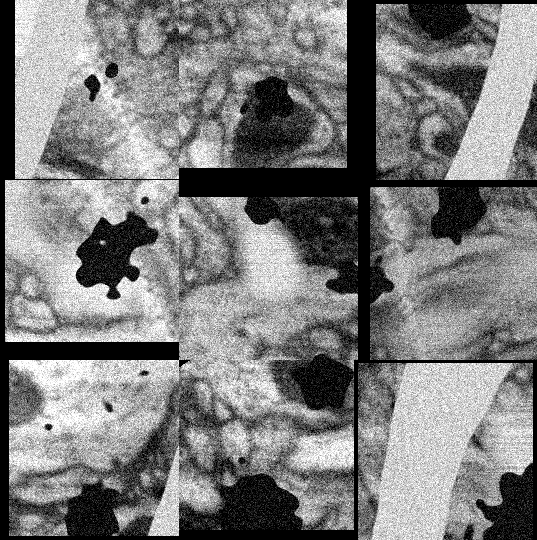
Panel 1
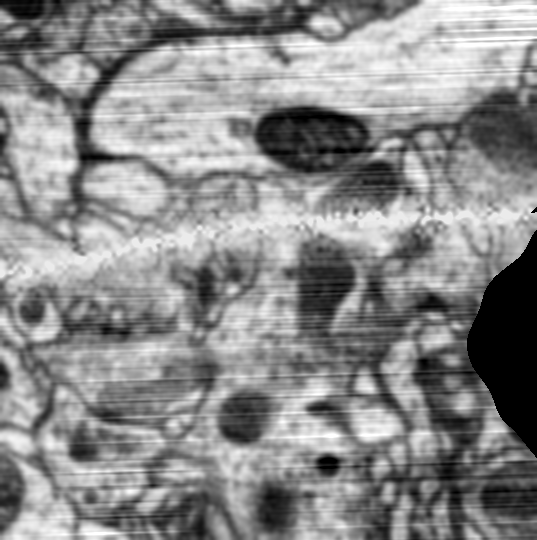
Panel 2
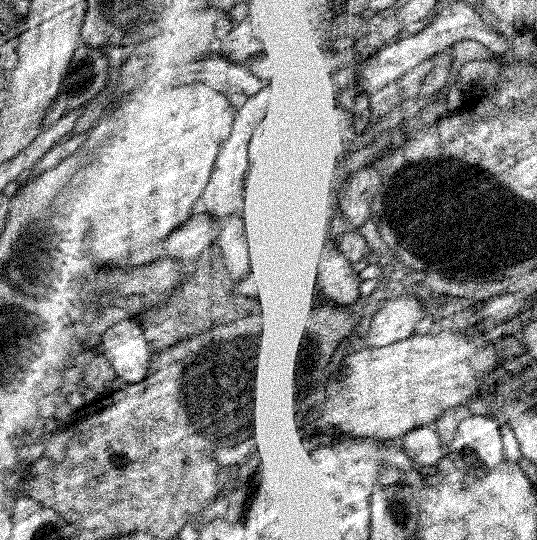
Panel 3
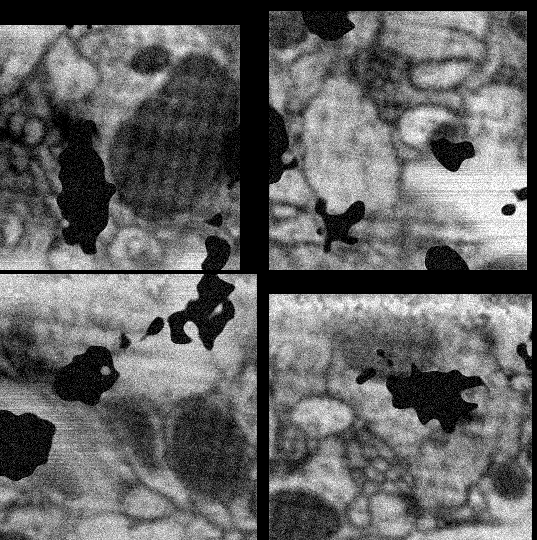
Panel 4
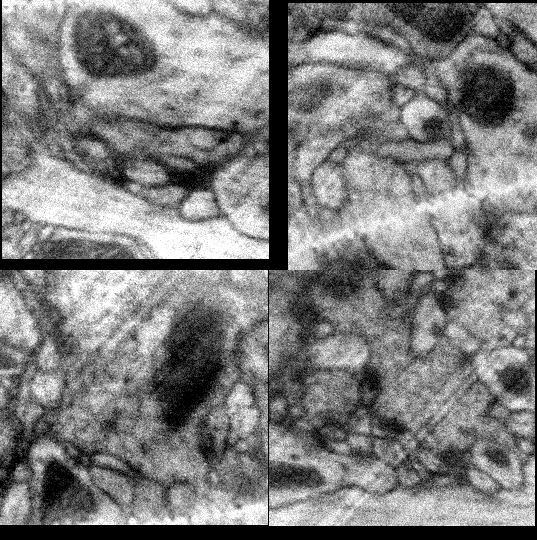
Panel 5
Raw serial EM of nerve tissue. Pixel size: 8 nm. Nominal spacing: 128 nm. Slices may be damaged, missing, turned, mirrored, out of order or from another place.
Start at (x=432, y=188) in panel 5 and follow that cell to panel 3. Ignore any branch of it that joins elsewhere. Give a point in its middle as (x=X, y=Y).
(x=421, y=447)

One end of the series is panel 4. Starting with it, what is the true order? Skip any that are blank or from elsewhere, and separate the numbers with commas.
4, 3, 5, 1, 2

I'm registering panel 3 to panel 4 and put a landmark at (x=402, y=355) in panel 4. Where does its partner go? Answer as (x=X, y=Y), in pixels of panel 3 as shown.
(x=204, y=418)

